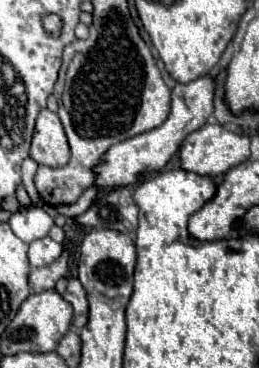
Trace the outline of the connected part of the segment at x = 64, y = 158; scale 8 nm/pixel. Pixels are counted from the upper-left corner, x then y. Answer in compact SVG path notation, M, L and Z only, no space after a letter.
M42 109L36 119L36 129L32 137L30 157L48 167L64 167L70 159L70 147L66 143L66 133L56 113Z

